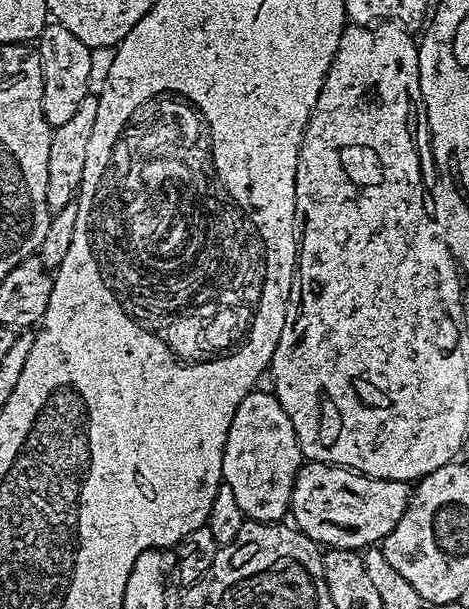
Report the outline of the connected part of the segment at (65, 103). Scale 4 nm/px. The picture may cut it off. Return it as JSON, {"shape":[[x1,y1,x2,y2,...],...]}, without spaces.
{"shape":[[50,21,47,22,41,37,36,40,36,46,40,53,40,65,44,73,44,117,51,129,64,125,76,113,80,101,84,101,86,95,91,94,90,74,94,71,94,59,92,49,68,33,64,25]]}

